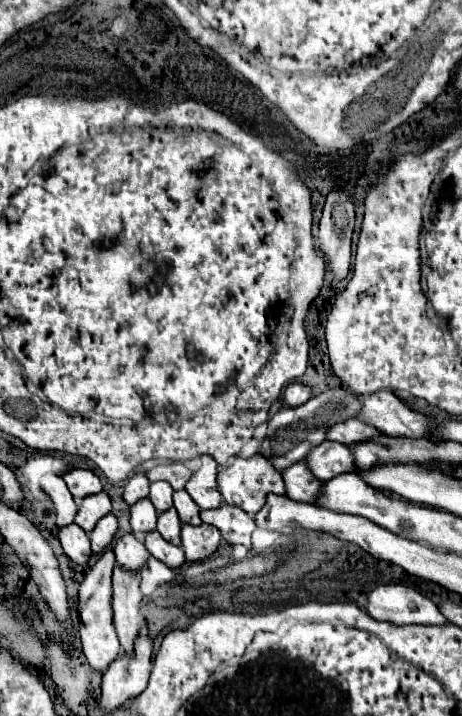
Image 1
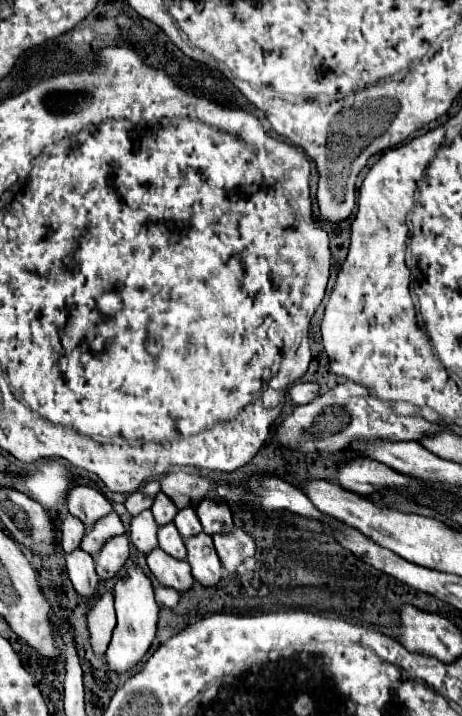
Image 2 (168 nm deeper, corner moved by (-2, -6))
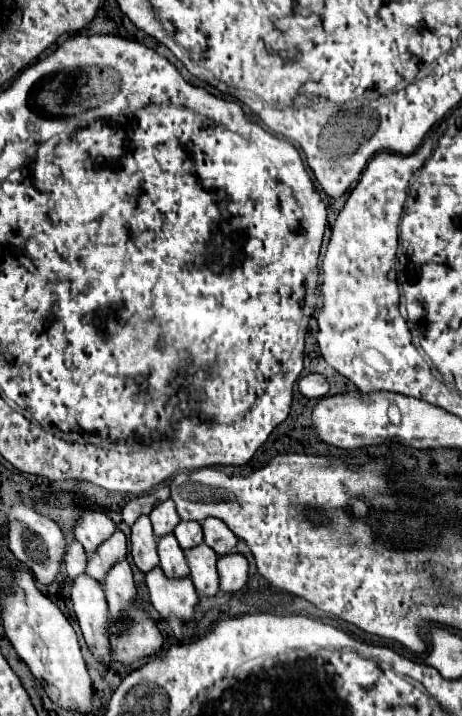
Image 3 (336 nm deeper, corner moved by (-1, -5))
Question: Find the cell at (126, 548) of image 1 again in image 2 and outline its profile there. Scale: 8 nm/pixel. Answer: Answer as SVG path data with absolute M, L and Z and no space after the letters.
M130 566L126 574L118 578L114 586L114 608L116 608L116 628L112 632L112 640L106 650L106 660L110 670L114 670L116 674L124 674L130 668L134 668L148 652L156 636L158 622L158 604L154 600L154 588L150 584L150 578L138 566Z

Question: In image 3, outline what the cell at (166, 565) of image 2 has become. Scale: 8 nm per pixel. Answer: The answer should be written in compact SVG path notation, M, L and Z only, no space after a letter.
M157 565L147 573L145 583L149 587L151 603L163 619L169 619L171 615L183 621L191 619L197 603L197 589L189 577L167 577Z

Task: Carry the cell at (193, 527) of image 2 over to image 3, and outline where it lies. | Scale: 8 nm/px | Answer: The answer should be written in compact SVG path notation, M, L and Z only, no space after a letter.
M179 521L173 533L175 533L181 549L191 549L191 547L203 543L201 523L197 523L197 521Z

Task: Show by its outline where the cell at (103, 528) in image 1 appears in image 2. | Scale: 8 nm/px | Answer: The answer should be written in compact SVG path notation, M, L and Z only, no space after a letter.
M116 536L116 538L108 540L104 544L104 548L98 552L98 556L94 558L100 580L106 582L106 580L116 578L120 574L120 570L126 566L128 556L130 556L130 548L128 548L126 536Z

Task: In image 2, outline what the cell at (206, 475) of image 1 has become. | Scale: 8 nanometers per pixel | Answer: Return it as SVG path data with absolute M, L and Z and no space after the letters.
M204 500L196 506L196 514L204 526L204 532L214 536L218 532L230 532L234 528L232 524L232 512L224 504L216 504L214 500Z

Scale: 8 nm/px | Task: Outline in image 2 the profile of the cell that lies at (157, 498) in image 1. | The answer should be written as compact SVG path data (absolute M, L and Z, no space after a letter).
M158 492L156 500L154 500L154 506L152 506L152 514L154 514L154 520L158 526L164 526L164 524L170 524L176 516L178 508L174 506L174 502L164 494L164 492Z

